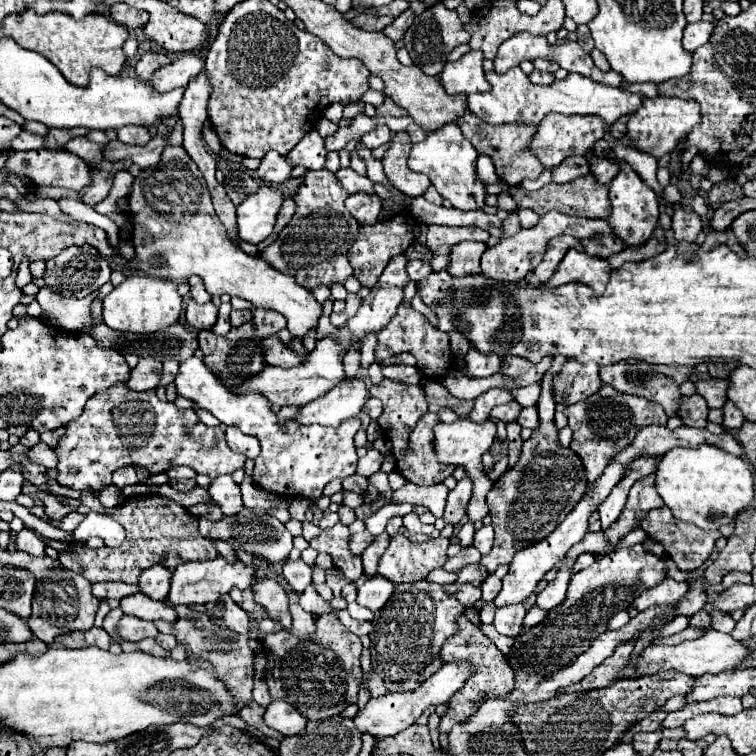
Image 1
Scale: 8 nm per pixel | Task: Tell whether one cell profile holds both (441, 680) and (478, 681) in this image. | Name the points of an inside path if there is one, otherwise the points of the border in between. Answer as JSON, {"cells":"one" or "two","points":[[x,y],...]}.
{"cells":"two","points":[[444,663],[467,663],[472,670],[465,685],[461,690],[455,692],[453,699],[448,705]]}

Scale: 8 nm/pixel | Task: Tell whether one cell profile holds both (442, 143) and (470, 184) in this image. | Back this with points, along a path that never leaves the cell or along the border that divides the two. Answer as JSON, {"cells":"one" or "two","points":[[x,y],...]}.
{"cells":"one","points":[[449,161],[465,172]]}

